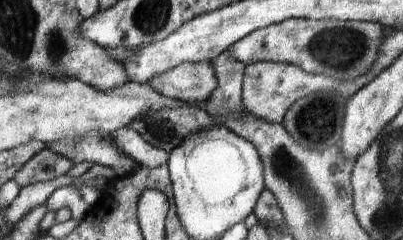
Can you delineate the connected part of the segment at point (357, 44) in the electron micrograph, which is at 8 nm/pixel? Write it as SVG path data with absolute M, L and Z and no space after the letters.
M290 18L279 24L256 29L243 37L233 44L231 55L245 65L261 61L287 62L313 75L351 81L369 73L371 65L375 65L379 59L379 47L385 37L384 27L379 23Z

